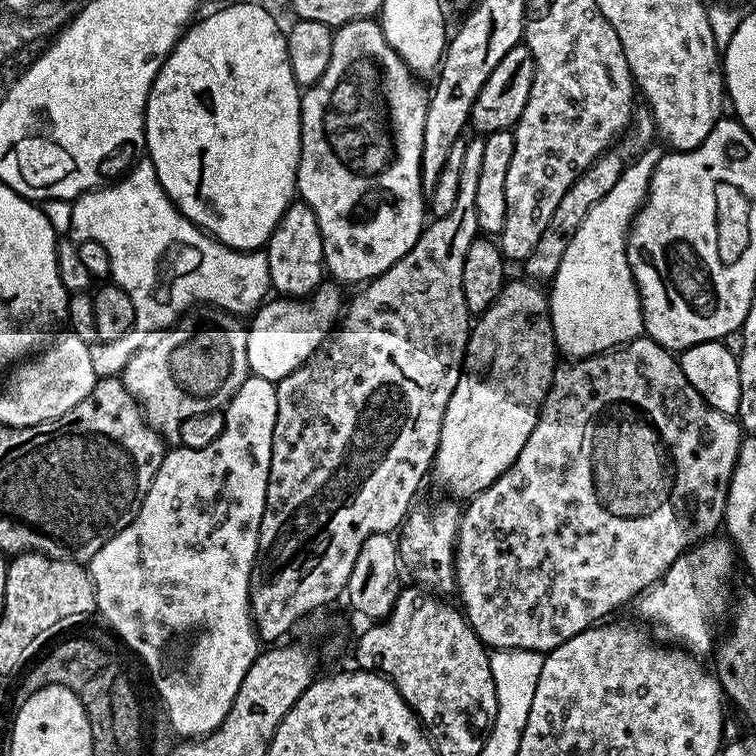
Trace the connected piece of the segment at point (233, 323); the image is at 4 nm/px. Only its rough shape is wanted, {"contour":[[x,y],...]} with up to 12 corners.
{"contour":[[197,306],[126,362],[171,438],[250,374],[239,315]]}

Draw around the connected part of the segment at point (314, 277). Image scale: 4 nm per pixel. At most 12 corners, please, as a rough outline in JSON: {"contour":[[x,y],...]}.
{"contour":[[282,214],[266,245],[281,297],[307,298],[326,269],[316,216]]}

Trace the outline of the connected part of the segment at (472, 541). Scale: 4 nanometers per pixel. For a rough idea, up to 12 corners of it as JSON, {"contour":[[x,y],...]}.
{"contour":[[641,338],[467,501],[485,648],[547,654],[721,527],[742,428]]}

